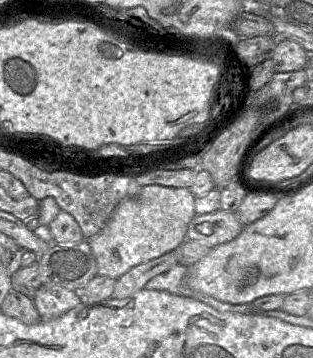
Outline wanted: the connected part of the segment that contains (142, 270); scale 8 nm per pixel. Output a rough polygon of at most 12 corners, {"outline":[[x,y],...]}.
{"outline":[[177,250],[136,265],[116,279],[111,298],[144,288],[180,264]]}

